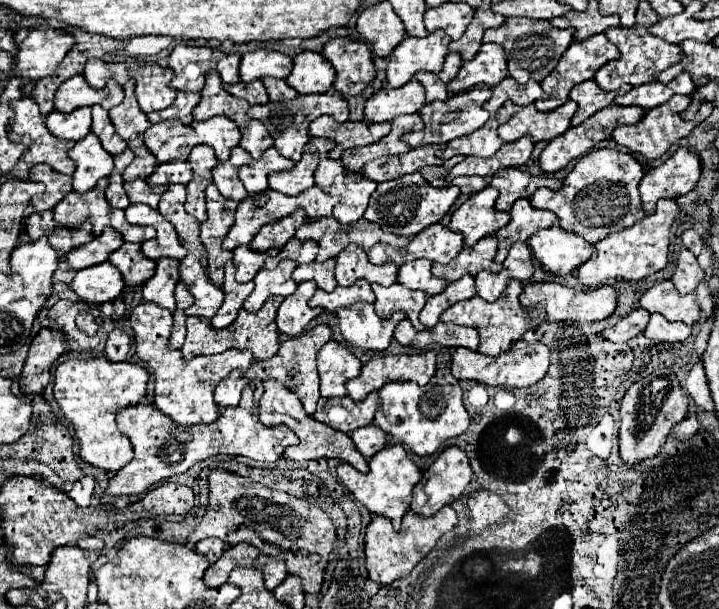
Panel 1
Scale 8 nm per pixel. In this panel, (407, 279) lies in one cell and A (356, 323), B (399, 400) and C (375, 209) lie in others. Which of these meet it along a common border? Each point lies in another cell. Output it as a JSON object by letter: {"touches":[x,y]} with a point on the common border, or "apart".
{"A":"apart","B":"apart","C":"apart"}

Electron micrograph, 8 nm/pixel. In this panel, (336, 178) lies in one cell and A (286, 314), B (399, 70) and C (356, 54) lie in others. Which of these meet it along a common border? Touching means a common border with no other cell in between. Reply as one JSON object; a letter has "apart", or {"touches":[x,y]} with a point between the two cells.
{"A":"apart","B":"apart","C":"apart"}

